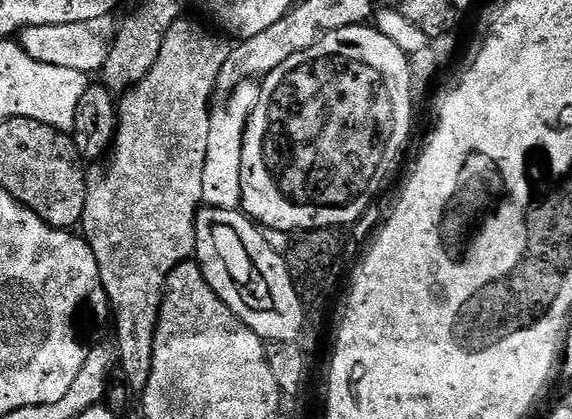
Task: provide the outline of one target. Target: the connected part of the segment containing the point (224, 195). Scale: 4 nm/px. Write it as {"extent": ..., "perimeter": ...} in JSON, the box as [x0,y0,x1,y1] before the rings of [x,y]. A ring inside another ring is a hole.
{"extent":[203,80,261,209],"perimeter":[[[256,80],[244,81],[224,98],[222,109],[212,110],[211,135],[207,139],[207,159],[203,167],[203,202],[210,209],[241,209],[243,135],[260,94],[261,86]]]}

